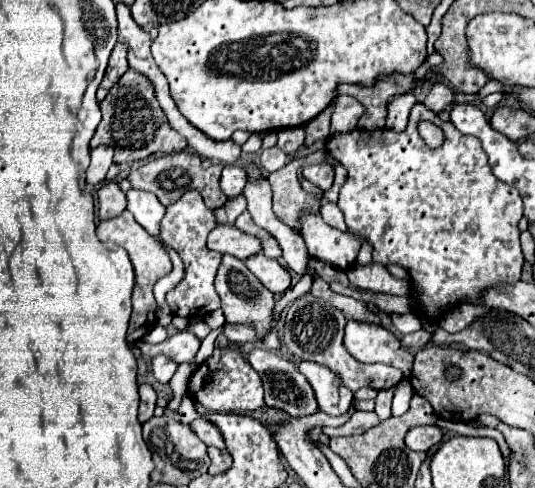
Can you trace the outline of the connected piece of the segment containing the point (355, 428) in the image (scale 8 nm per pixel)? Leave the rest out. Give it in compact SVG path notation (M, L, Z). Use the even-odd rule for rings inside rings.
M356 411L356 413L352 413L352 417L350 417L344 425L340 425L340 427L336 427L336 429L326 427L324 433L326 433L328 437L360 435L360 433L364 433L364 431L376 427L378 423L380 423L380 417L378 417L376 413L362 413L362 411Z

